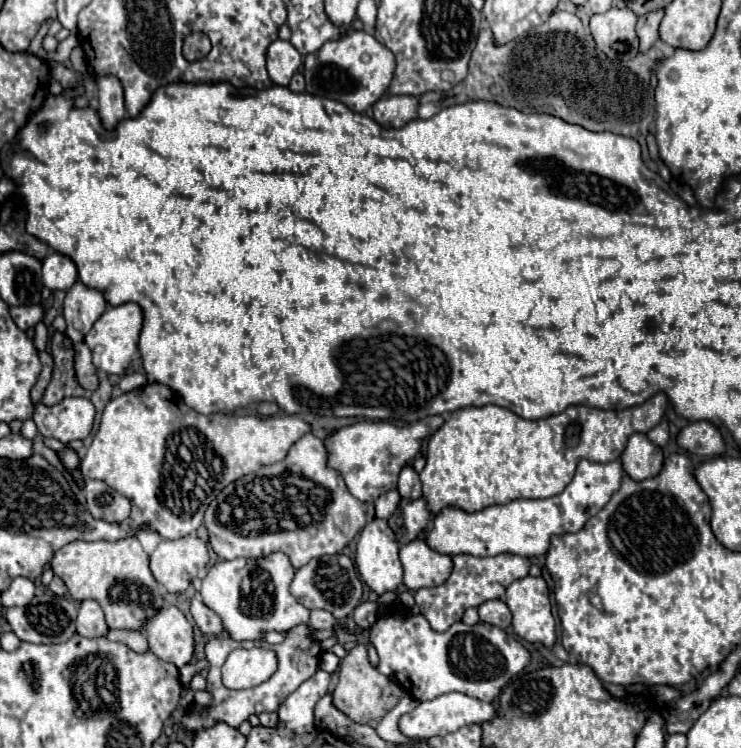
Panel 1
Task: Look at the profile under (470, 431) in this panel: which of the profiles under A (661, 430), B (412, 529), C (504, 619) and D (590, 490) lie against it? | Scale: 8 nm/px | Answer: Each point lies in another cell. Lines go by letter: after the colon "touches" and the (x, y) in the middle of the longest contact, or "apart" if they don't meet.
A: touches (655, 426)
B: touches (427, 506)
C: apart
D: touches (529, 498)

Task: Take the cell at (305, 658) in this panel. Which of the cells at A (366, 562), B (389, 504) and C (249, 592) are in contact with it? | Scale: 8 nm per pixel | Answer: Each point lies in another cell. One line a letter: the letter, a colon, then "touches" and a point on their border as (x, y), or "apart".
A: apart
B: apart
C: touches (233, 638)

